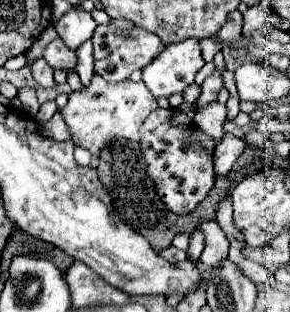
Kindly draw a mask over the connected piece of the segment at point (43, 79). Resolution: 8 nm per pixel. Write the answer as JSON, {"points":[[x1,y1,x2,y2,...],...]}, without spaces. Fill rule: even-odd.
{"points":[[43,57,33,63,31,71,33,71,35,81,37,81,41,87,53,87,53,85,55,85,55,81,53,81,53,69,51,69,51,65,49,65]]}

